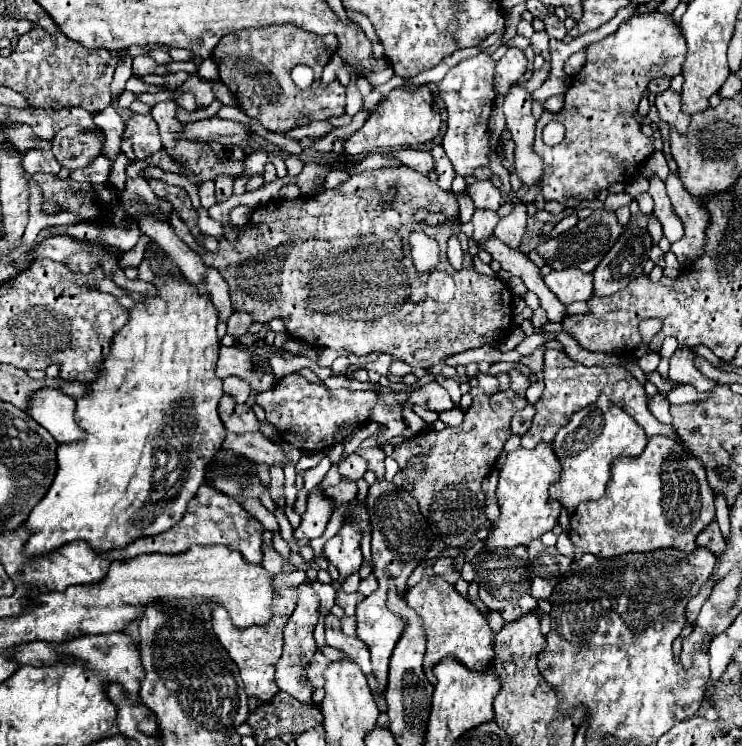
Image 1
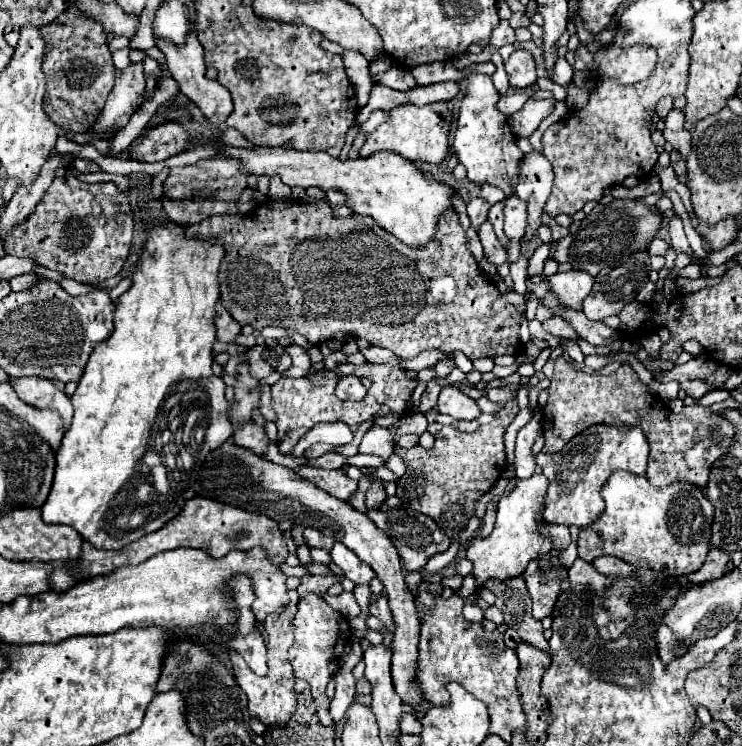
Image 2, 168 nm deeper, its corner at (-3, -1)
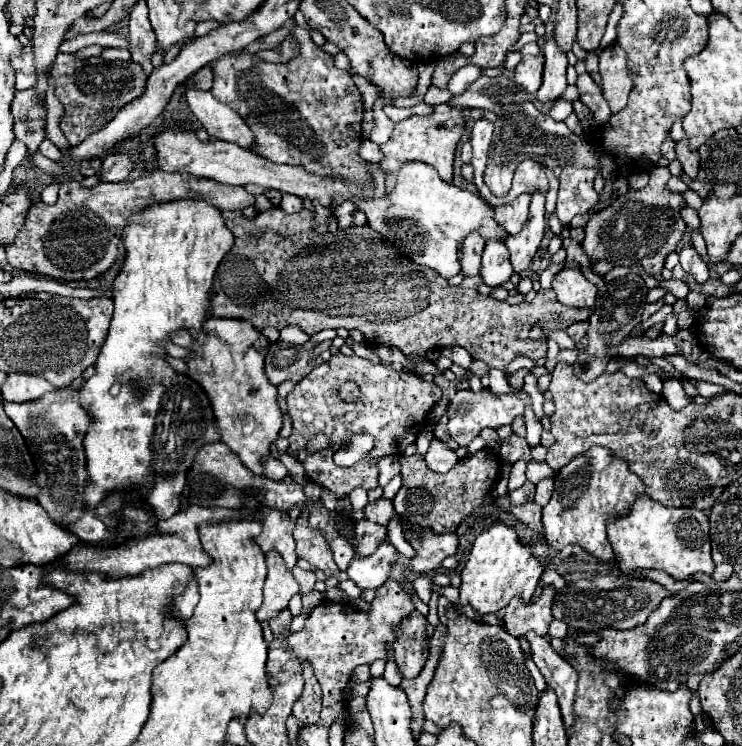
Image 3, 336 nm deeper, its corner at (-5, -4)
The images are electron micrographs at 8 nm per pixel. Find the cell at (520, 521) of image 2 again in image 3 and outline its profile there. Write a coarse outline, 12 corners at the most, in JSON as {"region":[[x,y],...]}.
{"region":[[509,524],[473,544],[457,606],[531,600],[543,566]]}

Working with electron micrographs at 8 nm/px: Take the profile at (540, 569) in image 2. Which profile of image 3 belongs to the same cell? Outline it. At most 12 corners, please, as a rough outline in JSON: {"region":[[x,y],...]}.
{"region":[[553,586],[541,600],[511,600],[505,630],[523,638],[527,632],[549,632]]}

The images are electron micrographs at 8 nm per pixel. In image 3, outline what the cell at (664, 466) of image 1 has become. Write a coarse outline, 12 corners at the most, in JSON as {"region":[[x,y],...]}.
{"region":[[641,496],[607,534],[623,574],[715,570],[701,510]]}

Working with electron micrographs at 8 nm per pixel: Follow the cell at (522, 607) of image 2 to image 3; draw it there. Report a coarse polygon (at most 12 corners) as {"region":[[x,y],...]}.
{"region":[[525,636],[533,662],[573,726],[577,672],[541,636]]}

